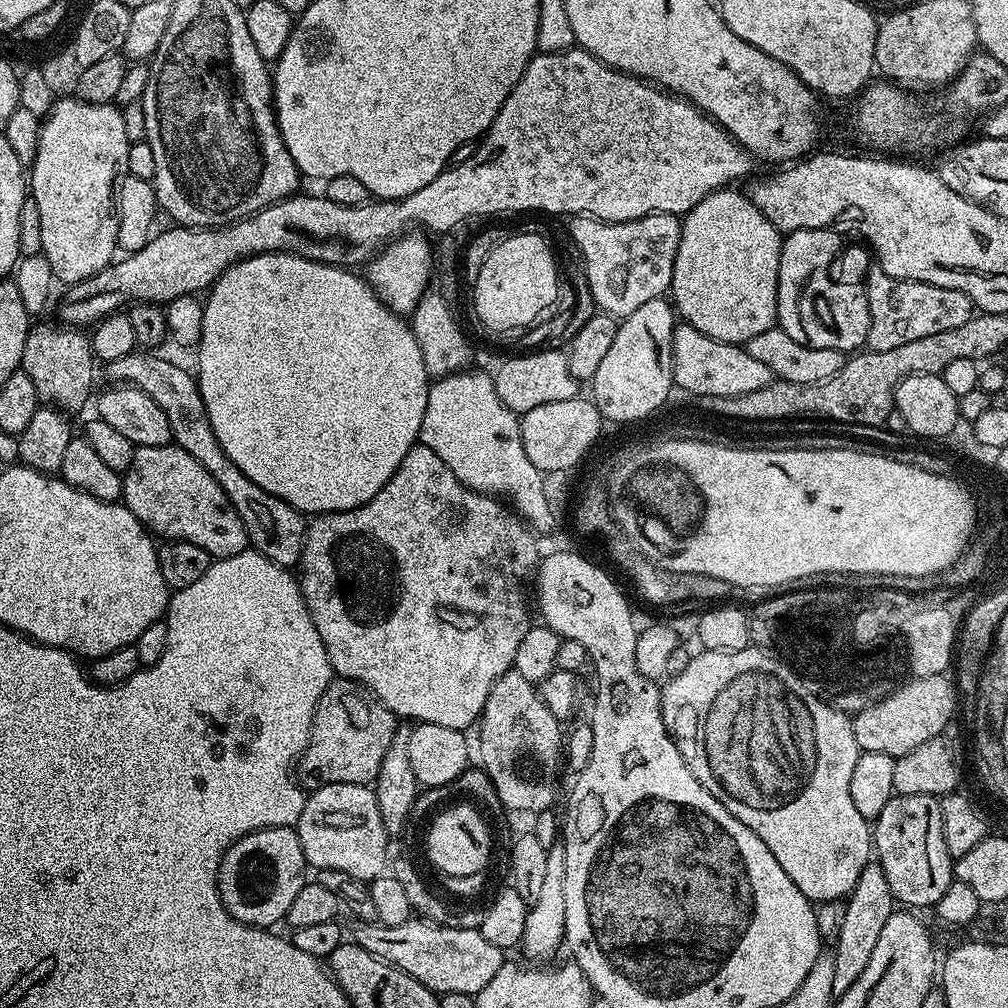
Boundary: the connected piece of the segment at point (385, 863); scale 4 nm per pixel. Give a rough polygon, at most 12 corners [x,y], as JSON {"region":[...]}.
{"region":[[321,784],[294,826],[313,869],[385,875],[390,834],[367,784]]}

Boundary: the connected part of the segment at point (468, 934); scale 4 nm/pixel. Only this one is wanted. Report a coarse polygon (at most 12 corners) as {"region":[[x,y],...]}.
{"region":[[356,922],[351,943],[437,994],[475,996],[506,962],[475,928]]}

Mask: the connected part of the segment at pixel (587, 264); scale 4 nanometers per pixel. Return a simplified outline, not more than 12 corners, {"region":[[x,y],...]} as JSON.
{"region":[[674,212],[567,221],[601,313],[671,289]]}

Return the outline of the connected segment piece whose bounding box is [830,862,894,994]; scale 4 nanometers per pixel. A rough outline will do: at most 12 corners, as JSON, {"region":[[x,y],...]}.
{"region":[[869,862],[834,936],[834,993],[866,970],[894,901]]}

